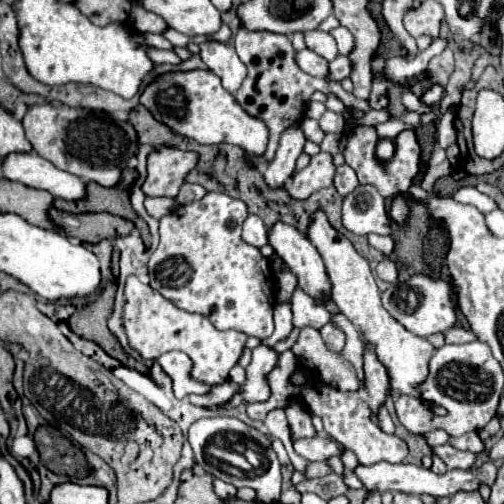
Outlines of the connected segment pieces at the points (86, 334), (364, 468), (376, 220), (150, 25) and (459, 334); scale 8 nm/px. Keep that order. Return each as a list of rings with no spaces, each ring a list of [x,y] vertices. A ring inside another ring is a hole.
[[[101,291],[101,295],[93,303],[89,303],[87,307],[81,307],[79,311],[75,311],[71,315],[69,327],[79,337],[89,339],[89,341],[97,343],[99,347],[103,347],[103,351],[107,351],[119,363],[133,367],[141,373],[147,373],[147,369],[143,365],[139,365],[135,359],[131,359],[129,355],[123,353],[117,339],[109,333],[107,317],[111,315],[111,301],[113,301],[113,295],[109,295],[107,291]]]
[[[379,461],[375,465],[357,465],[355,467],[355,475],[361,479],[361,483],[367,487],[367,491],[403,491],[403,493],[411,493],[411,495],[433,495],[433,497],[451,497],[453,493],[457,493],[459,489],[465,491],[475,491],[481,485],[481,471],[479,469],[469,469],[469,471],[447,471],[445,475],[437,475],[431,469],[425,467],[417,467],[417,465],[407,465],[407,463],[385,463]]]
[[[359,185],[343,201],[343,227],[355,235],[389,235],[385,199],[373,185]]]
[[[133,5],[129,23],[131,23],[133,29],[149,31],[149,33],[163,33],[167,29],[167,23],[161,17],[157,17],[151,11],[145,11],[141,5]]]
[[[451,327],[445,333],[445,343],[469,343],[469,341],[475,341],[475,335],[469,329]]]

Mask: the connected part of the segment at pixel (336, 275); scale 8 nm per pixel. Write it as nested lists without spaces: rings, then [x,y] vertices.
[[[317,209],[315,213],[311,213],[307,239],[317,247],[319,255],[325,263],[325,269],[327,269],[327,275],[331,281],[333,301],[337,303],[341,313],[347,315],[347,319],[361,331],[365,341],[375,345],[375,353],[377,353],[379,361],[389,369],[393,393],[395,395],[401,395],[401,393],[419,395],[417,385],[421,381],[425,381],[425,377],[427,377],[427,363],[435,351],[433,345],[427,339],[421,339],[421,337],[413,335],[411,331],[407,331],[399,321],[395,321],[387,313],[387,309],[381,305],[379,289],[375,285],[375,277],[371,273],[369,263],[355,251],[355,247],[351,245],[351,241],[345,235],[341,235],[339,231],[335,231],[331,227],[323,209]]]

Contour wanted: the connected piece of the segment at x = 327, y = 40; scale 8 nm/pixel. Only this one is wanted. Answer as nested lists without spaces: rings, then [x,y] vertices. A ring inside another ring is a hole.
[[[307,31],[305,33],[305,43],[307,43],[307,47],[311,51],[315,51],[317,55],[321,55],[327,61],[333,61],[339,55],[337,45],[335,45],[335,39],[329,33],[323,33],[323,31]]]

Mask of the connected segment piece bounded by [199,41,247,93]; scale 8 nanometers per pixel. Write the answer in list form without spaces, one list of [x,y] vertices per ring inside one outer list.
[[[205,41],[199,45],[199,49],[201,49],[201,59],[209,67],[209,71],[213,71],[221,79],[223,87],[229,93],[235,93],[247,75],[247,69],[239,61],[235,49],[227,43],[217,43],[217,41]]]

